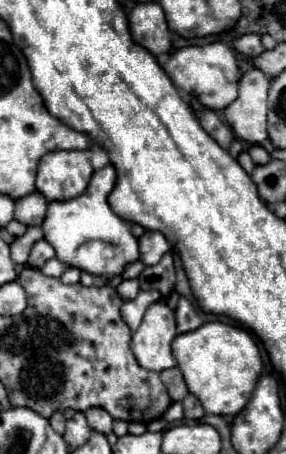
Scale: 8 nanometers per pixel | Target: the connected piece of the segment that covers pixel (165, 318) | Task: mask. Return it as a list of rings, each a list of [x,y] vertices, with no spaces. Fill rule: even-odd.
[[[153,303],[133,333],[131,349],[141,367],[149,371],[163,371],[175,367],[171,343],[177,335],[175,315],[165,303]]]

